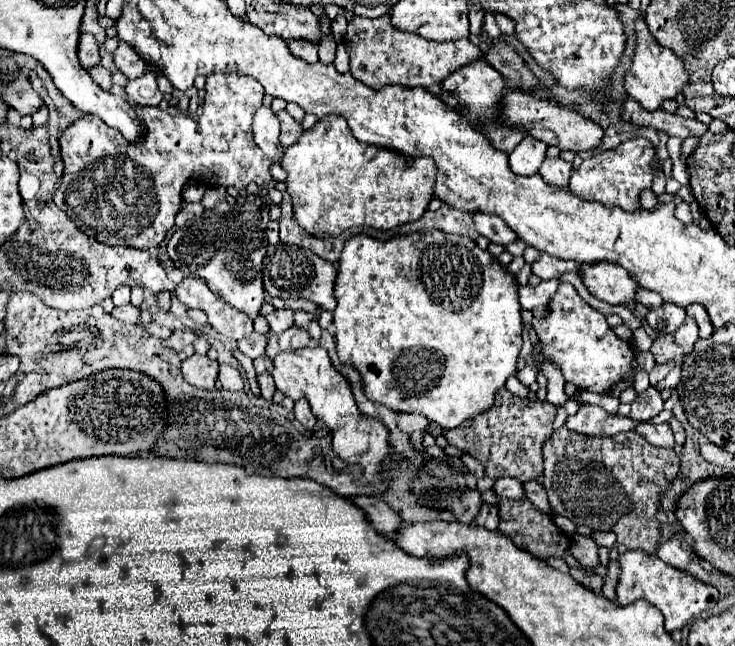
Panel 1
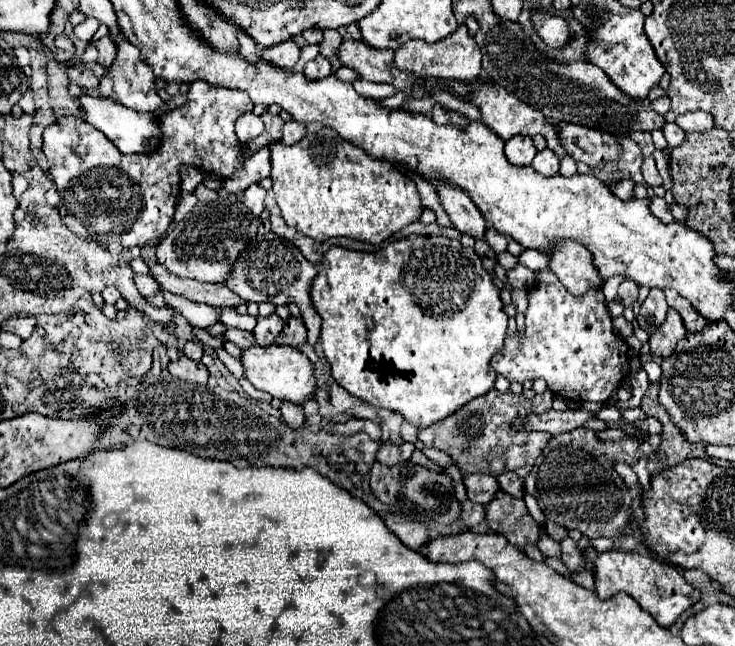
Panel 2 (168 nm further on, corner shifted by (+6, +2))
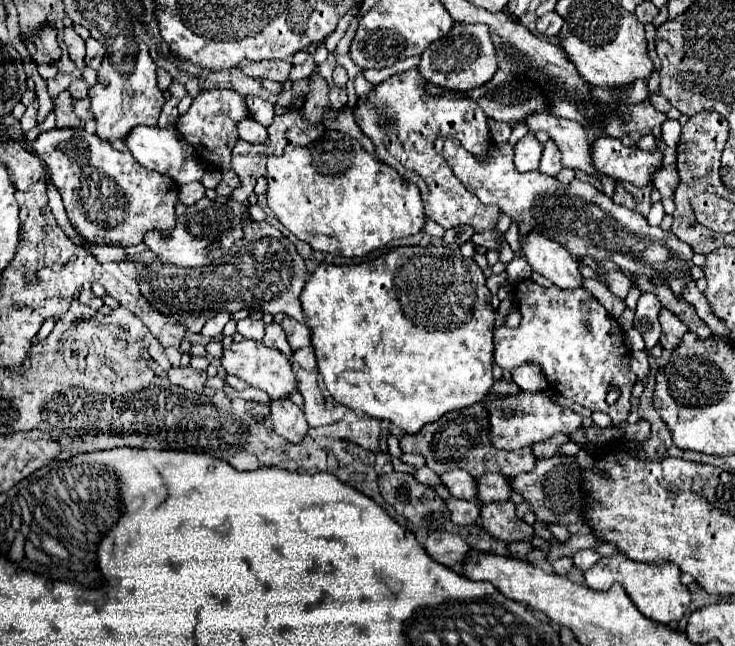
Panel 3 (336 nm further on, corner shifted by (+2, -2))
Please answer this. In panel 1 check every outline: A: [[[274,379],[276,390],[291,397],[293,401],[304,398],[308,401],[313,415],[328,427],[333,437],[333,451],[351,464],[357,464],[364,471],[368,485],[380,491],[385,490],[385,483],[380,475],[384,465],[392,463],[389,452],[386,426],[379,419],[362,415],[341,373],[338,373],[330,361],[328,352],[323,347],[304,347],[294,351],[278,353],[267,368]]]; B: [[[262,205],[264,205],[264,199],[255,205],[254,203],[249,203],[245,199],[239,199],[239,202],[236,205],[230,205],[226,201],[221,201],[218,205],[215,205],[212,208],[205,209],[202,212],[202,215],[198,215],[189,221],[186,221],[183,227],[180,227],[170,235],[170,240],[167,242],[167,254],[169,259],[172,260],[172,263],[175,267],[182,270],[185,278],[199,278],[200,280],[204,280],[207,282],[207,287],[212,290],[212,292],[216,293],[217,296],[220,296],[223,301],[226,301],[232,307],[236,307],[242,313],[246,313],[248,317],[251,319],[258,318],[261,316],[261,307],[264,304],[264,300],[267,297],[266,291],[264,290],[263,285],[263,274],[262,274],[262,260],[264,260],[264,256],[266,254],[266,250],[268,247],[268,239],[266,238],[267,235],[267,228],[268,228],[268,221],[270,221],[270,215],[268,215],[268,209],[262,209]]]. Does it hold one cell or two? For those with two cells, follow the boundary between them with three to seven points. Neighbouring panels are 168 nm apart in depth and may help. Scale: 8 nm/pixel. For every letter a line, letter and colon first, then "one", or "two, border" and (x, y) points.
A: one
B: one

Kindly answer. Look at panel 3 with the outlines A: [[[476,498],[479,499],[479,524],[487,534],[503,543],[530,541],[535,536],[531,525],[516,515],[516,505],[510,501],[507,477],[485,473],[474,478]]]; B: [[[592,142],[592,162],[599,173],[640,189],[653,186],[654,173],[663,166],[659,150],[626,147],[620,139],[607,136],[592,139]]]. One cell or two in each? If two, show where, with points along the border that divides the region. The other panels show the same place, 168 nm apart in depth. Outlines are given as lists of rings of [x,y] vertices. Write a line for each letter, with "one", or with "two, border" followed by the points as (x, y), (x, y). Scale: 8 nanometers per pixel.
A: two, border (509, 500), (504, 499), (480, 504)
B: one

